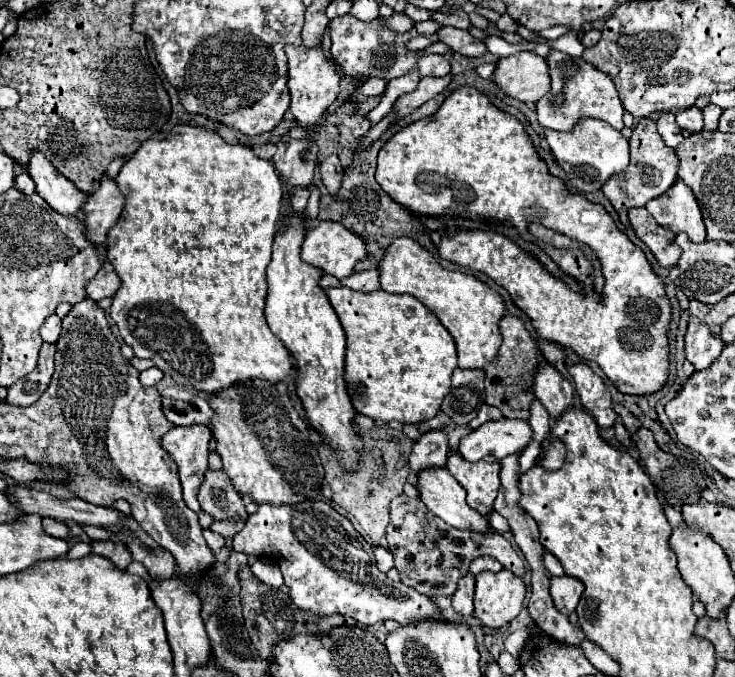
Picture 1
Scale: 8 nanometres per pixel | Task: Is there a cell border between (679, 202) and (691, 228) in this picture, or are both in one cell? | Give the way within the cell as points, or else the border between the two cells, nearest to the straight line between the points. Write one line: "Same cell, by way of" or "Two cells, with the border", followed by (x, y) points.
Same cell, by way of (684, 225)

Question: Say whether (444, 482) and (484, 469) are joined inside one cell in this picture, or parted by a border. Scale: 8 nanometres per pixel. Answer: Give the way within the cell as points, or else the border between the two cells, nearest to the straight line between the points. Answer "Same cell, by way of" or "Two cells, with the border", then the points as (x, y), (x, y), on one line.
Two cells, with the border (446, 466), (446, 469), (455, 477), (455, 482), (460, 483), (463, 490), (466, 490), (468, 505), (488, 518)

